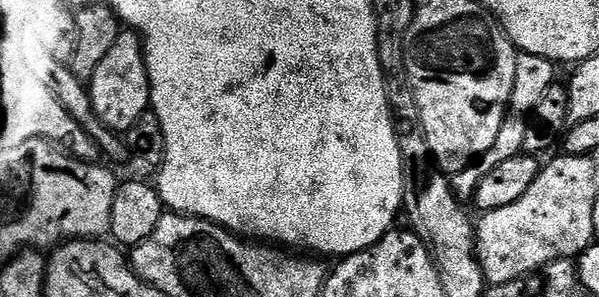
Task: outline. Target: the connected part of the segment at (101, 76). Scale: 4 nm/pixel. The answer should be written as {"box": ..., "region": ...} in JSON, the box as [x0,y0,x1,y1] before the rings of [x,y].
{"box":[88,29,152,133],"region":[[[131,29],[121,30],[118,41],[114,41],[106,61],[94,69],[88,83],[94,113],[117,133],[126,133],[144,115],[149,114],[152,105],[152,86],[148,80],[148,70],[144,60],[144,40]]]}

